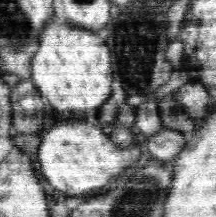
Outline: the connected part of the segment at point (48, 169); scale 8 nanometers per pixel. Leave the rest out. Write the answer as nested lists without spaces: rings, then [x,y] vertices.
[[[59,120],[43,135],[37,154],[36,162],[40,173],[54,189],[67,196],[85,196],[85,192],[105,187],[107,182],[129,168],[131,162],[139,158],[141,150],[139,146],[119,146],[101,132],[101,126],[96,123]]]

